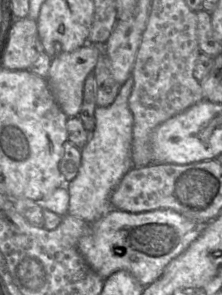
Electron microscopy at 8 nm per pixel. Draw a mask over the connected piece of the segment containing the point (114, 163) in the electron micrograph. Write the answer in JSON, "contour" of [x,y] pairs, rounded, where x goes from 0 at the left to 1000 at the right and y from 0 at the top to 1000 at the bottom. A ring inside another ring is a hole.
{"contour":[[[586,258],[545,288],[514,346],[482,363],[428,369],[428,434],[401,475],[365,502],[365,556],[342,600],[293,634],[311,654],[311,729],[356,736],[401,759],[468,732],[500,705],[495,664],[568,586],[599,566],[590,546],[590,481],[599,454],[599,390],[577,336],[599,295]]]}

